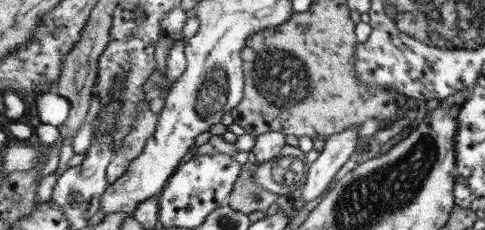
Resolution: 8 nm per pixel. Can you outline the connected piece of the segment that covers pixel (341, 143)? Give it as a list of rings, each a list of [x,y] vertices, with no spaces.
[[[361,126],[350,128],[341,135],[330,136],[321,155],[312,163],[307,173],[307,181],[302,195],[304,206],[314,200],[320,199],[322,195],[330,190],[332,182],[350,159],[355,155],[358,148],[358,132]]]

